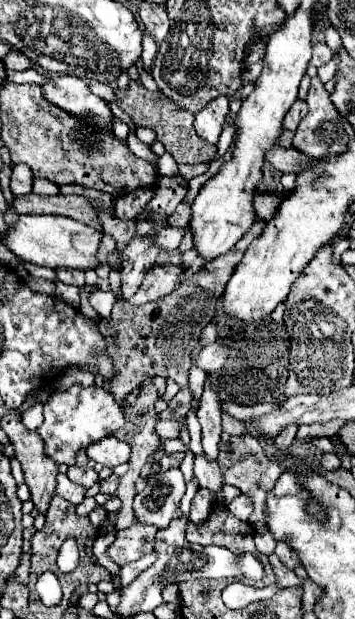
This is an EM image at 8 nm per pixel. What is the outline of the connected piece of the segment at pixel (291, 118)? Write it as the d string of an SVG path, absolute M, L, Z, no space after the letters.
M297 98L297 100L295 100L295 104L289 108L289 112L285 114L283 128L287 128L287 130L293 130L293 132L295 132L297 124L303 120L305 112L307 112L307 102L305 102L305 100L301 100L301 98Z

